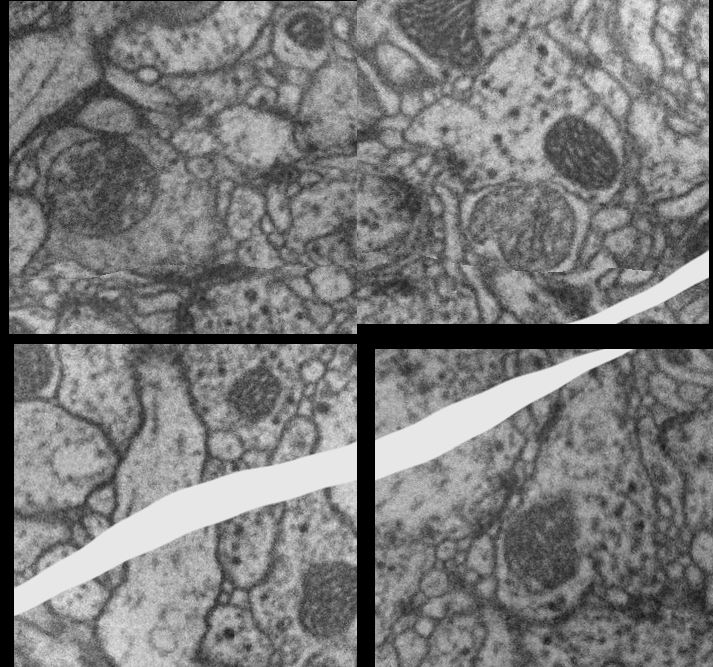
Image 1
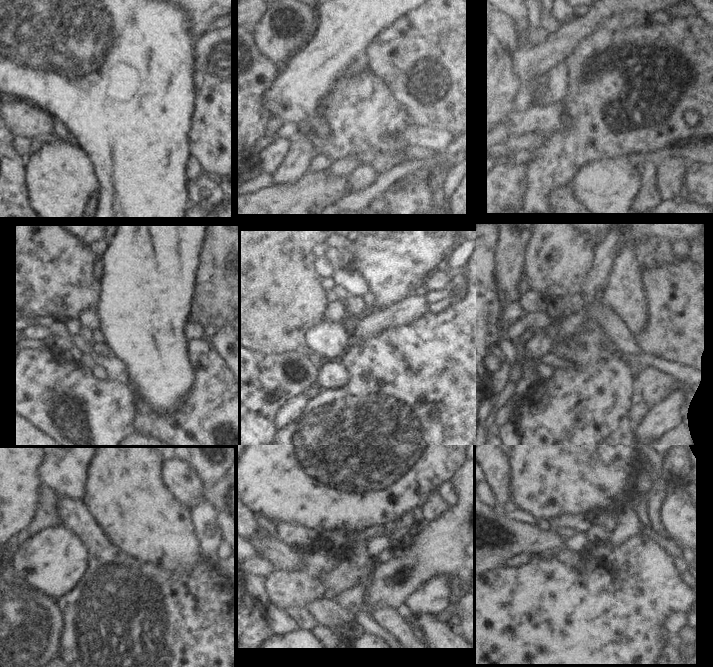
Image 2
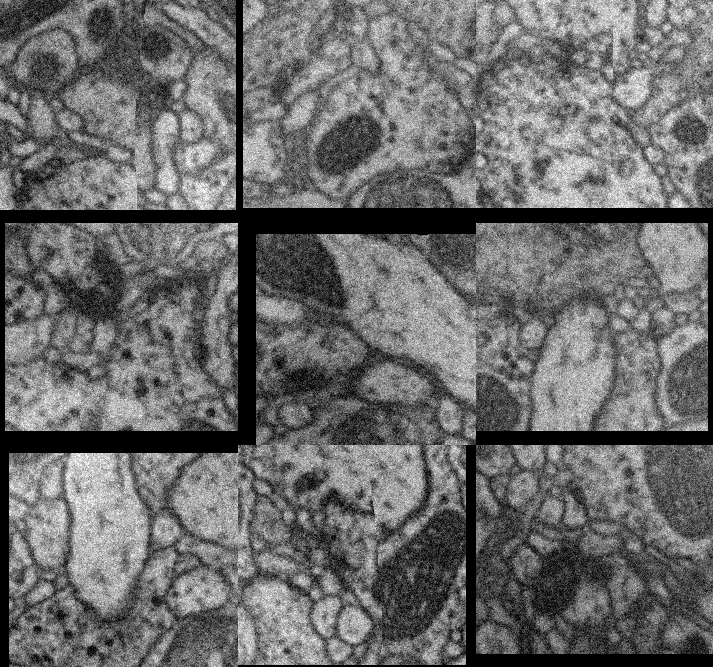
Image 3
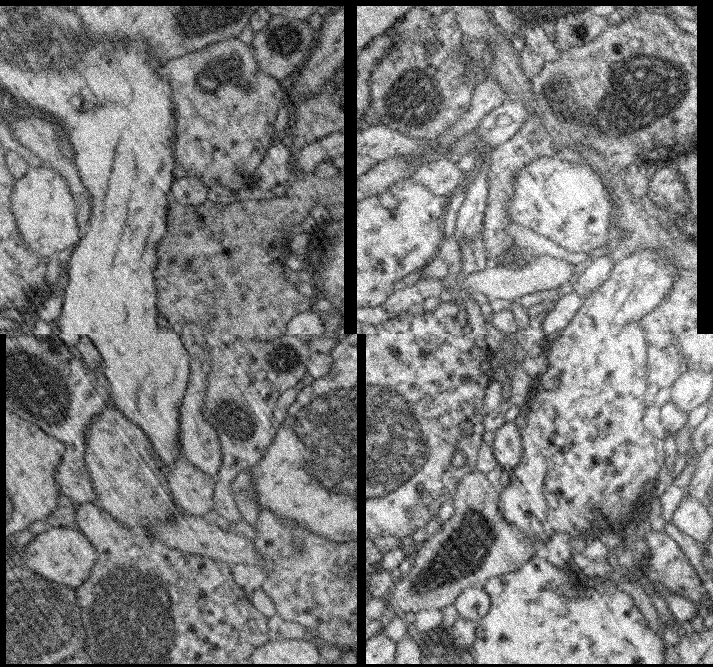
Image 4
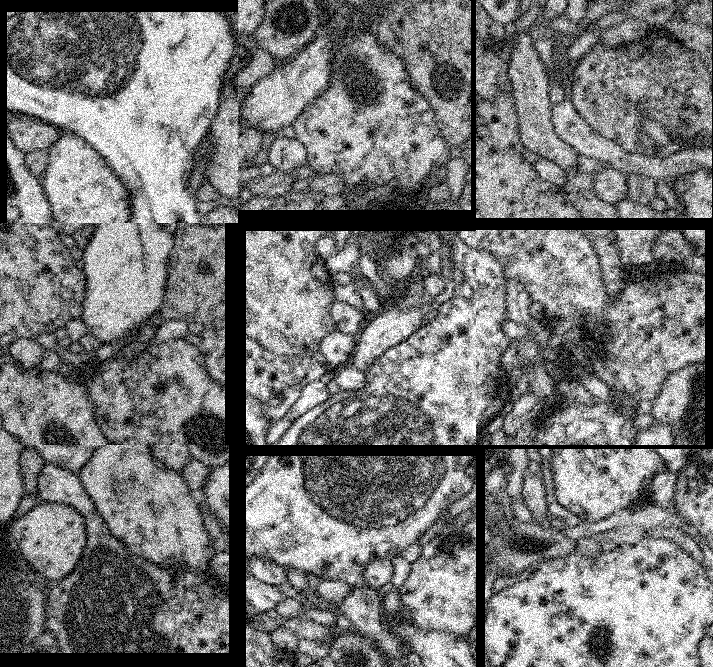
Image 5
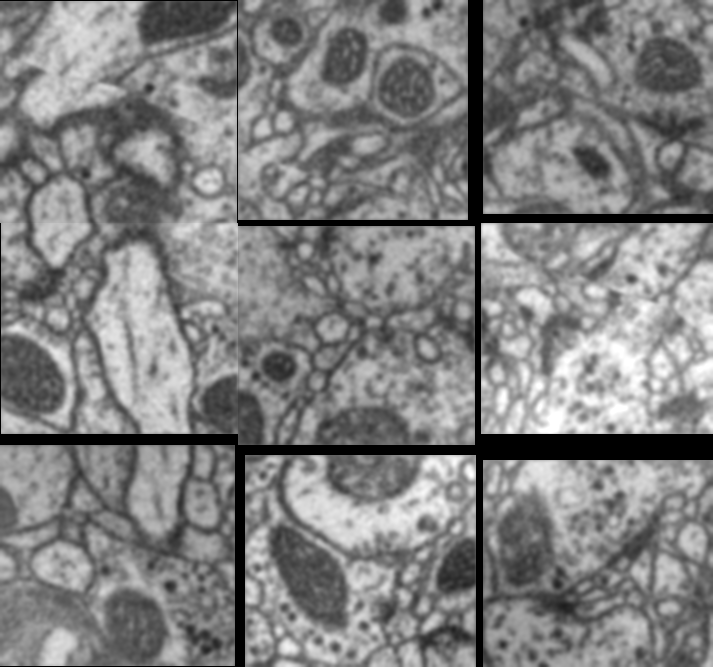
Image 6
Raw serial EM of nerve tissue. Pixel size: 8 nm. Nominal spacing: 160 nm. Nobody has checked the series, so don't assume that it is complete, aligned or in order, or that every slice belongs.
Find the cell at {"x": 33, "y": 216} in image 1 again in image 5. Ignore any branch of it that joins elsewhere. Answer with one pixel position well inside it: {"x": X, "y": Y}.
{"x": 85, "y": 199}

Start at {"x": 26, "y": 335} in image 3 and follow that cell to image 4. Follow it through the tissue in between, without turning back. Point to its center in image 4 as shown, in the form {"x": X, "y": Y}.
{"x": 693, "y": 388}

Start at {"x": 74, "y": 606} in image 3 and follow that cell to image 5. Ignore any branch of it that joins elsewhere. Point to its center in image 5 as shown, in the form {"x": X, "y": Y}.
{"x": 142, "y": 638}

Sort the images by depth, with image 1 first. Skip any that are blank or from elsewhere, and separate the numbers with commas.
1, 3, 6, 4, 2, 5

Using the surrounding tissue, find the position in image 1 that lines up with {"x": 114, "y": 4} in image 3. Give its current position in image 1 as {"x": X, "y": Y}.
{"x": 347, "y": 32}

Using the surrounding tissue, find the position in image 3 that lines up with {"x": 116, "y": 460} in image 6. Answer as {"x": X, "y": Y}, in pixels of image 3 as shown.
{"x": 140, "y": 482}

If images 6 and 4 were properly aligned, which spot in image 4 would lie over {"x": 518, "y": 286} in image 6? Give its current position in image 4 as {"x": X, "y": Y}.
{"x": 483, "y": 296}

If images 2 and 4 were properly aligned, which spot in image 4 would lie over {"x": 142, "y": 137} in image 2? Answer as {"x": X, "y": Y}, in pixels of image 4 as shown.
{"x": 137, "y": 148}

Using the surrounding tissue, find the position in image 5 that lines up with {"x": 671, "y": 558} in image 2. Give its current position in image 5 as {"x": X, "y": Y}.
{"x": 699, "y": 565}

